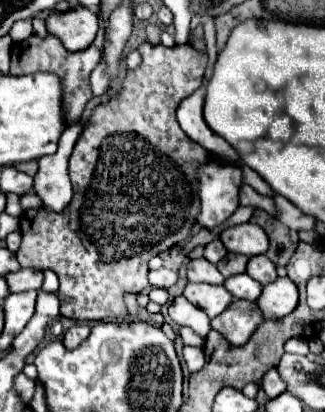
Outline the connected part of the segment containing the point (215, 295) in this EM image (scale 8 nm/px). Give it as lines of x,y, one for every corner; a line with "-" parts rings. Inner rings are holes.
188,282
184,288
184,298
192,302
194,306
202,308
210,318
218,316
228,308
228,304
234,300
232,294
224,290
224,286
210,286
210,284
192,284

